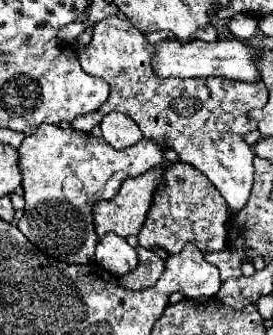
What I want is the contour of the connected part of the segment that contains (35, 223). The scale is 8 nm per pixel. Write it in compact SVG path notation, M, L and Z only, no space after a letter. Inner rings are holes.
M40 124L38 130L26 136L20 152L22 188L24 188L24 216L18 222L22 234L44 254L68 262L94 262L94 248L98 236L94 232L92 208L100 200L112 200L126 176L140 176L164 162L164 146L142 138L126 150L114 150L104 138L92 134L64 130L54 124Z

